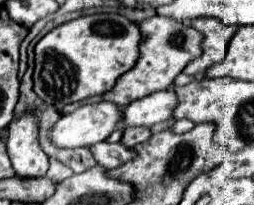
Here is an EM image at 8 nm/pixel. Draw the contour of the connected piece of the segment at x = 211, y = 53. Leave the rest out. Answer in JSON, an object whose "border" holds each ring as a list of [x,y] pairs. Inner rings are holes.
{"border":[[[196,18],[192,22],[192,26],[196,26],[196,30],[202,30],[202,34],[204,34],[202,56],[198,56],[194,62],[190,62],[184,68],[184,74],[188,74],[190,78],[196,78],[196,76],[204,74],[212,64],[222,62],[222,58],[226,54],[226,46],[228,46],[230,38],[236,34],[238,26],[222,26],[222,22],[218,22],[214,18]]]}

